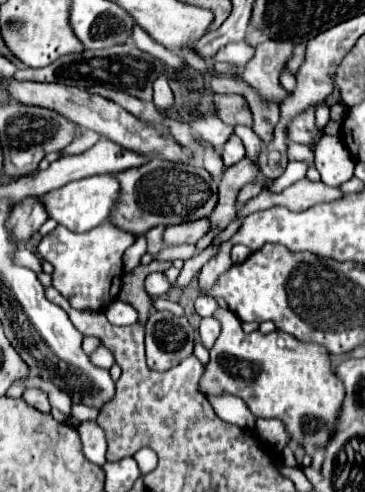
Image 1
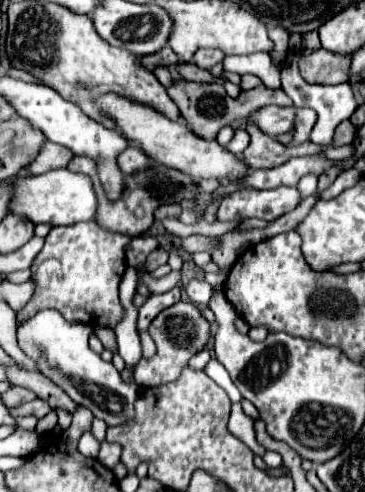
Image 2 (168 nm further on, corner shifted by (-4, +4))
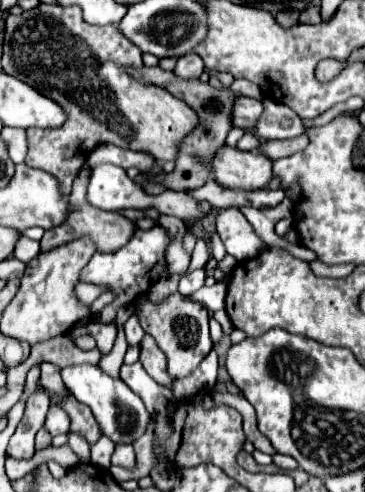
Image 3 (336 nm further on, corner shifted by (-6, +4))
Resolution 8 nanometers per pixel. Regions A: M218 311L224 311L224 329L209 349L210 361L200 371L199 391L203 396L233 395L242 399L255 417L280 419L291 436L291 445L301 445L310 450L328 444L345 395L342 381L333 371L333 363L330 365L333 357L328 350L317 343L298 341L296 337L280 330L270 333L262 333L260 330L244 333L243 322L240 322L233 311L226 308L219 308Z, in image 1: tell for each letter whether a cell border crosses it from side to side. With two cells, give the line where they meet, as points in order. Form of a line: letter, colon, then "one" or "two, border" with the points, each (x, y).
A: one

